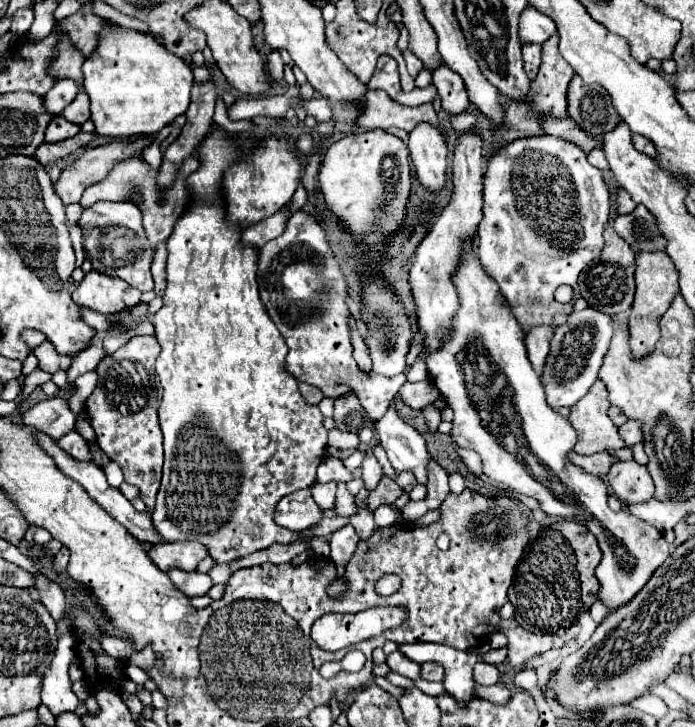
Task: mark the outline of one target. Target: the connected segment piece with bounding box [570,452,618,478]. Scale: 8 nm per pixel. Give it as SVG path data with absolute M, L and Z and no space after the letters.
M572 452L570 458L580 468L586 468L586 472L594 472L594 474L598 474L602 478L606 478L610 466L614 462L618 462L618 456L616 454L610 454L610 452L600 452L600 454L594 454L594 456L578 456L578 454Z

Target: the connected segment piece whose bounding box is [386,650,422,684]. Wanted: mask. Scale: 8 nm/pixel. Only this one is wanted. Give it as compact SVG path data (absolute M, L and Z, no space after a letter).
M400 650L392 652L392 654L386 658L386 664L390 666L390 670L394 670L394 672L406 676L406 678L412 678L416 684L422 684L422 678L418 676L418 668L420 668L420 666L418 666L414 660L406 658Z

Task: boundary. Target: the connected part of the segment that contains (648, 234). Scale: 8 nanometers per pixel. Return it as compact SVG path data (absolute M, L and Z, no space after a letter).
M638 204L626 216L616 216L614 230L634 252L666 252L666 238L660 234L656 218L644 204Z

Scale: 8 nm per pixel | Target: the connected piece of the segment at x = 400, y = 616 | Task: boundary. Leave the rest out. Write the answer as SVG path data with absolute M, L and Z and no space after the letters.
M374 606L364 612L356 614L324 614L312 626L312 640L326 651L337 651L352 644L356 644L379 636L385 630L399 626L407 619L406 608L400 606Z

